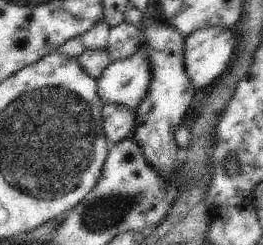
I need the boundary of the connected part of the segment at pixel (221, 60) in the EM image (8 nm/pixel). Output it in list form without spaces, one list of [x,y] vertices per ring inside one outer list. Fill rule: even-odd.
[[[220,27],[203,28],[185,37],[185,71],[194,89],[203,91],[222,77],[234,56],[235,31]]]

